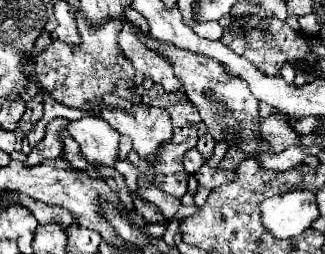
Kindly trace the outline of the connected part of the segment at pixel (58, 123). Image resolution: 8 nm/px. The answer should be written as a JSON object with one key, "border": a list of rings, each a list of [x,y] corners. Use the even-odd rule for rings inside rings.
{"border":[[[54,118],[50,124],[48,124],[48,130],[46,130],[46,136],[44,140],[32,148],[32,152],[28,154],[26,158],[26,166],[38,166],[42,162],[48,162],[48,160],[54,160],[60,156],[60,140],[58,140],[58,132],[64,130],[68,124],[66,118]]]}

